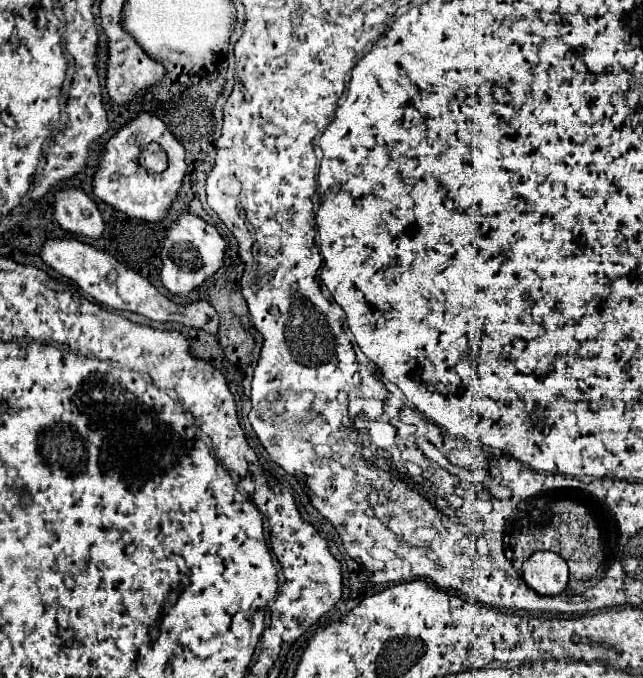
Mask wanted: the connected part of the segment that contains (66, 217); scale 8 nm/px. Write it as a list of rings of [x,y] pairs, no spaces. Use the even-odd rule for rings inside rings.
[[[78,187],[56,195],[54,217],[64,231],[80,237],[100,239],[104,233],[104,221],[96,203]]]

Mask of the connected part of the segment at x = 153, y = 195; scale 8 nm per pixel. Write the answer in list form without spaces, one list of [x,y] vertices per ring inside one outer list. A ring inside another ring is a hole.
[[[140,113],[104,145],[100,169],[94,177],[94,193],[98,199],[112,205],[116,211],[126,213],[128,217],[136,217],[148,223],[158,223],[168,215],[172,203],[176,201],[186,169],[188,165],[184,159],[184,147],[176,141],[176,137],[168,131],[168,127],[158,117]],[[148,143],[158,143],[168,153],[168,169],[162,171],[160,175],[150,175],[138,163],[140,149]]]

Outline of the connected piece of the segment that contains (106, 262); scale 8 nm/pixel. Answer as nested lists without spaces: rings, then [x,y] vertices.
[[[78,239],[46,241],[40,251],[40,257],[46,265],[56,269],[60,275],[72,279],[84,293],[88,293],[96,303],[100,303],[108,309],[138,313],[138,315],[144,315],[146,319],[158,321],[158,323],[180,323],[186,327],[202,329],[210,335],[218,333],[218,323],[220,323],[218,313],[206,299],[190,303],[190,305],[176,305],[168,297],[164,297],[148,279],[138,275],[134,269],[122,265],[112,255],[108,255],[84,241],[78,241]]]

